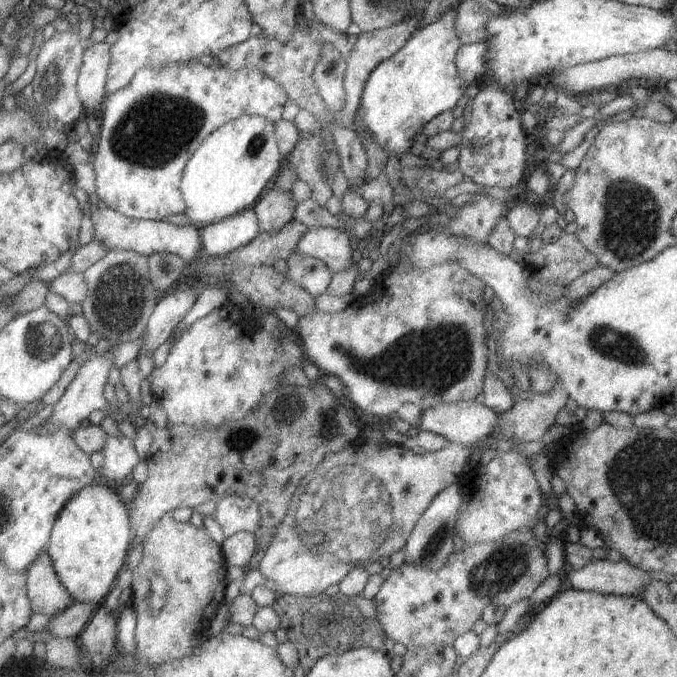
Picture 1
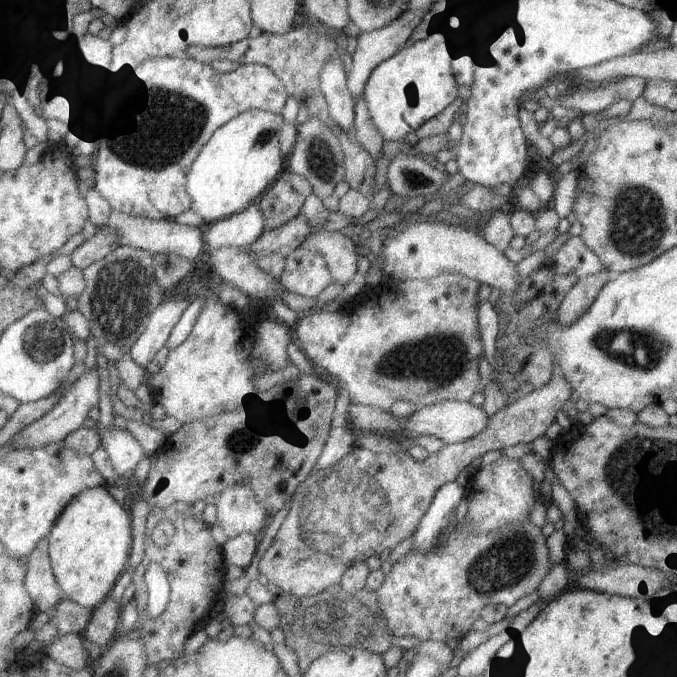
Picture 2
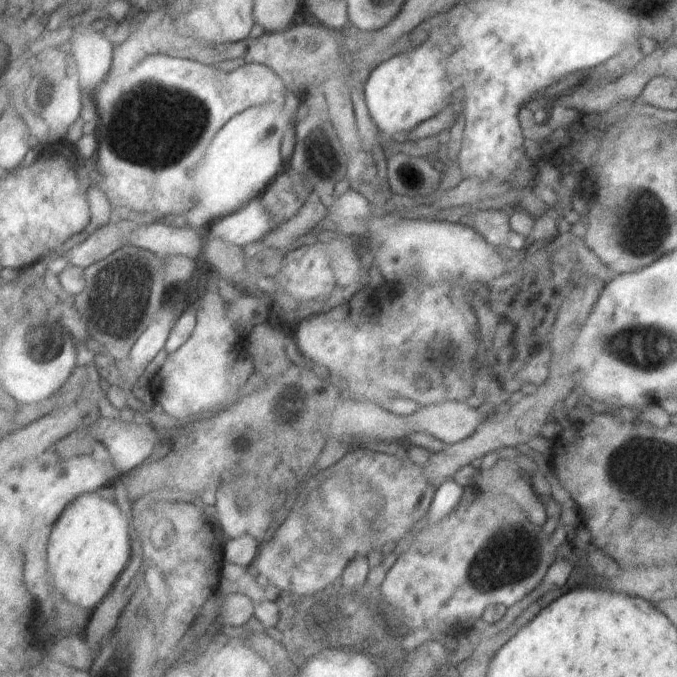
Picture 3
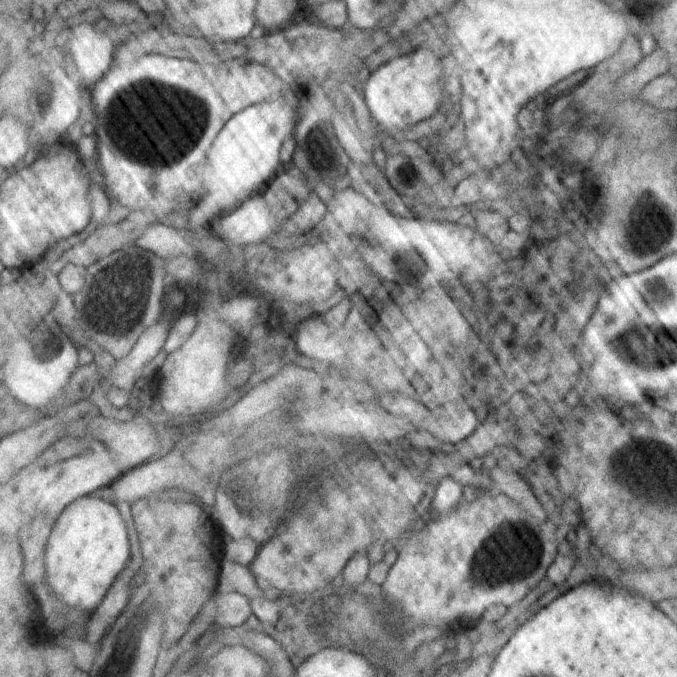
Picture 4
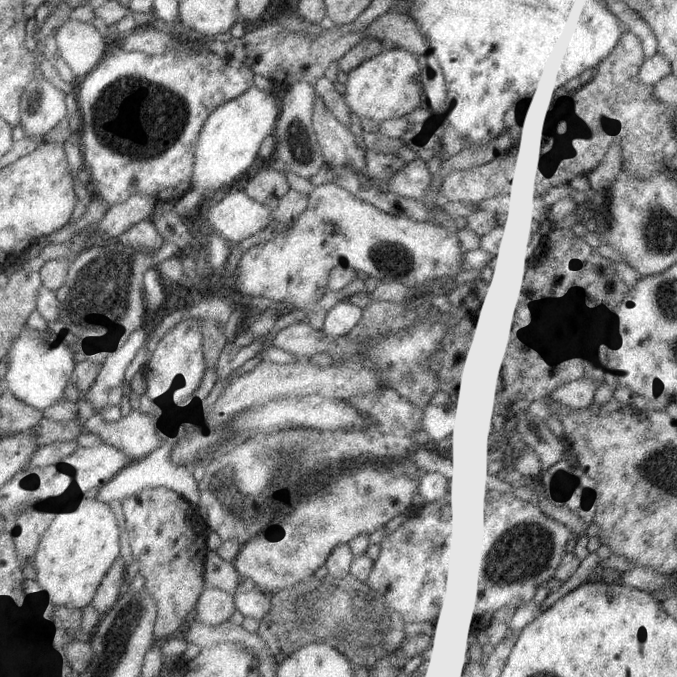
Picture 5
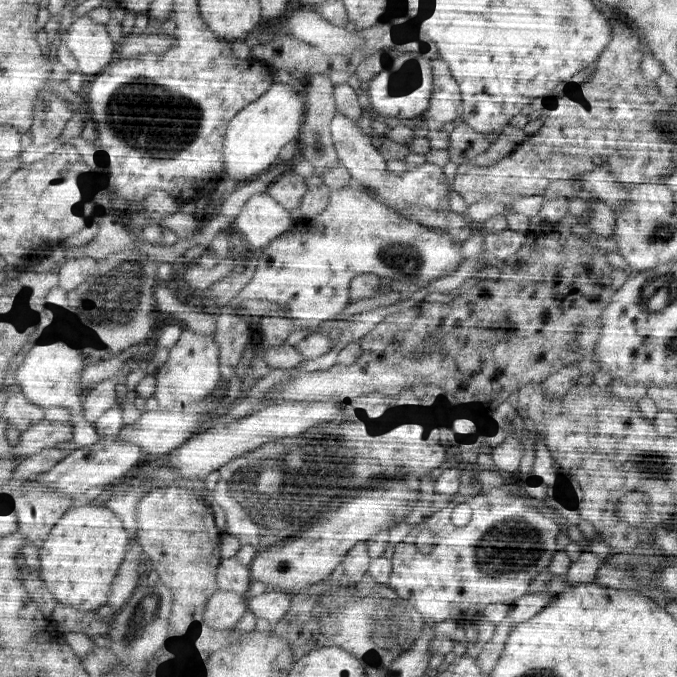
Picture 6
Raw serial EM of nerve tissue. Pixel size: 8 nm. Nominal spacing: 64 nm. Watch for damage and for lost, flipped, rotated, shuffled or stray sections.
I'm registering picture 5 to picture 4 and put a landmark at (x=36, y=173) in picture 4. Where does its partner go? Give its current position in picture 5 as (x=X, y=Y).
(x=20, y=170)

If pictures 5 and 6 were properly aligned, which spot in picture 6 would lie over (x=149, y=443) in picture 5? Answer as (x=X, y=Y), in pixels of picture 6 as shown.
(x=158, y=445)

